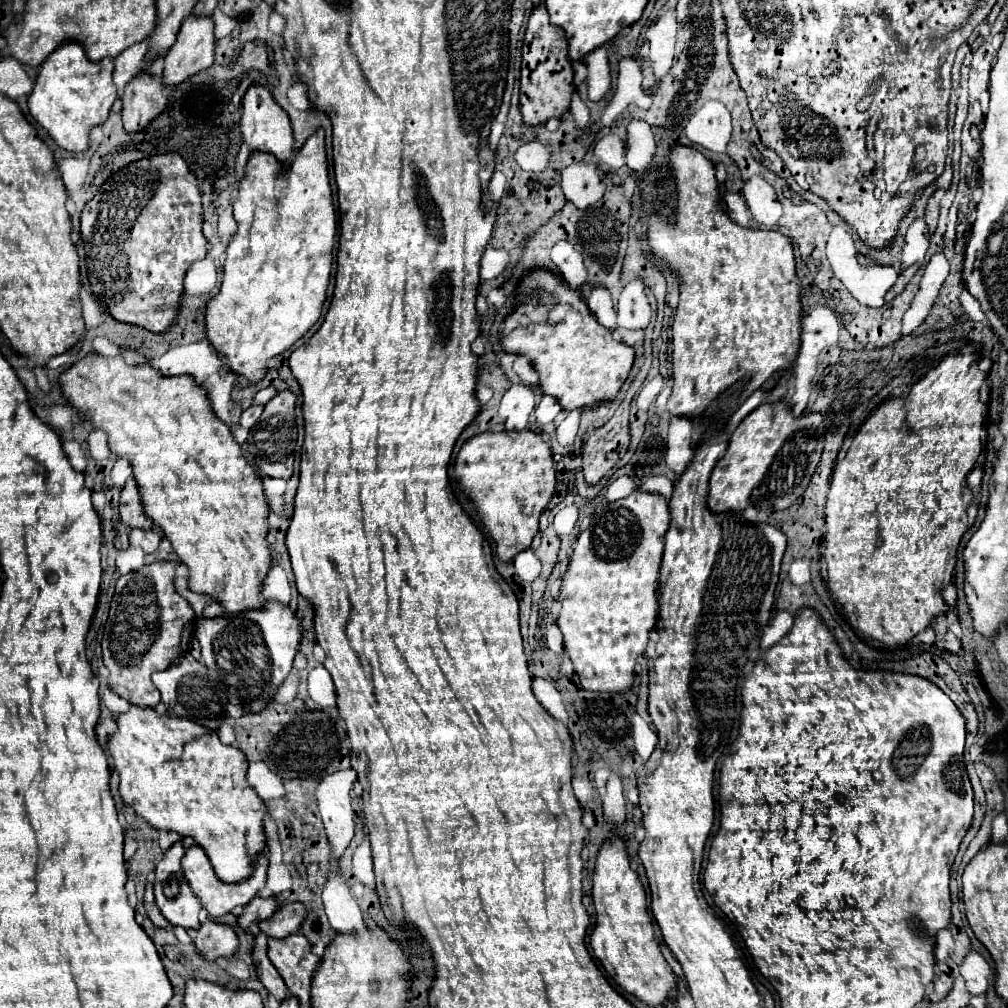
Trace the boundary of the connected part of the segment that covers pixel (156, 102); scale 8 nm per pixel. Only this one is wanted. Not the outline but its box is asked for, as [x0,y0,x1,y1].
[122,71,166,133]

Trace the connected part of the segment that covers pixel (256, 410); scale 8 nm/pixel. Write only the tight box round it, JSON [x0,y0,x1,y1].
[240,405,262,429]

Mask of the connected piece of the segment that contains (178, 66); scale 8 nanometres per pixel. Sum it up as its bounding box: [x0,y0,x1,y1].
[164,15,214,85]

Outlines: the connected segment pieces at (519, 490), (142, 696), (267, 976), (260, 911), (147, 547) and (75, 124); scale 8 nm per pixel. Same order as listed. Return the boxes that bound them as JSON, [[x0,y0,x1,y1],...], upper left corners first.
[[454,429,556,561],[102,561,196,707],[252,933,290,1001],[238,897,280,927],[130,529,162,553],[28,41,116,153]]

